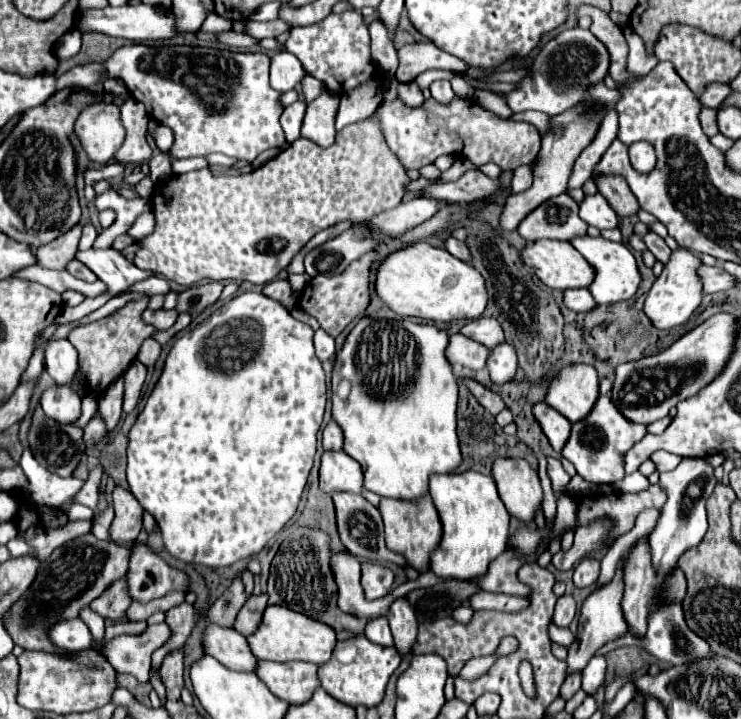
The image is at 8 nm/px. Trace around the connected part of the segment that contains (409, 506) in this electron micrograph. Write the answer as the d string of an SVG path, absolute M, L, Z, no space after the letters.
M430 495L422 497L420 501L398 501L398 499L382 499L378 505L384 527L386 527L386 547L390 551L400 553L406 557L406 561L418 571L426 573L430 571L430 555L438 549L442 541L442 523L438 517L438 511L430 499Z

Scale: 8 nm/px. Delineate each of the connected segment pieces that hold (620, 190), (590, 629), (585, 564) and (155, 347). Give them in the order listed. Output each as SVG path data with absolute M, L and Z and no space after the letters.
M598 177L596 185L600 193L606 197L606 201L610 203L610 207L614 207L620 217L638 215L640 205L636 197L630 193L626 181L622 181L622 177Z
M618 565L612 581L596 587L582 603L580 619L578 619L578 633L576 633L574 643L568 647L568 659L566 659L568 673L582 671L586 667L586 663L590 661L590 657L594 657L594 653L600 647L604 647L606 643L616 641L628 633L628 623L626 623L626 617L622 613L622 591L624 591L624 567Z
M582 559L574 569L574 583L578 587L592 585L600 575L600 563L596 559Z
M146 339L140 347L140 353L138 353L138 359L144 363L144 365L154 365L156 359L160 357L160 343L156 339Z

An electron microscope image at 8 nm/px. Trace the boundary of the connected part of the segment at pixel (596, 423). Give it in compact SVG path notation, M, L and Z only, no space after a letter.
M600 395L598 405L594 407L594 413L586 417L586 421L580 421L578 425L572 425L570 445L562 449L562 457L568 459L578 475L590 483L596 485L614 485L624 477L624 455L626 451L638 443L646 435L646 425L634 423L618 411L616 403L608 395Z

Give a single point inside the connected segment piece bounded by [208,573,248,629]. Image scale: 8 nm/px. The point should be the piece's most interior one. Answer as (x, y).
(223, 612)

